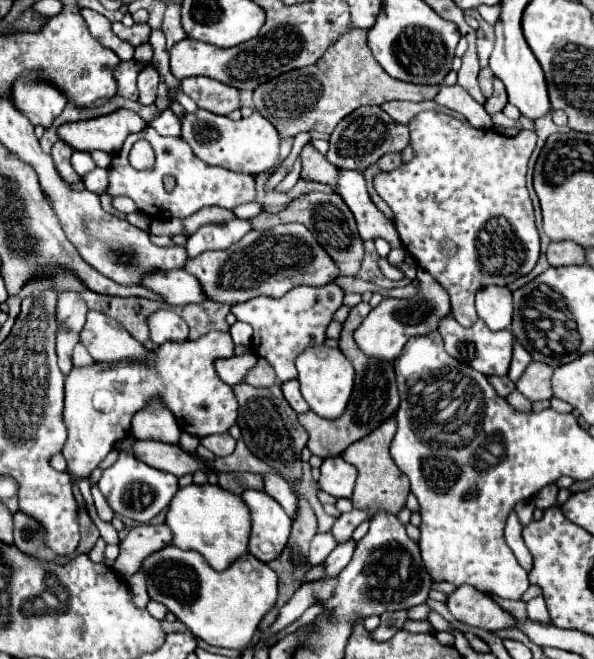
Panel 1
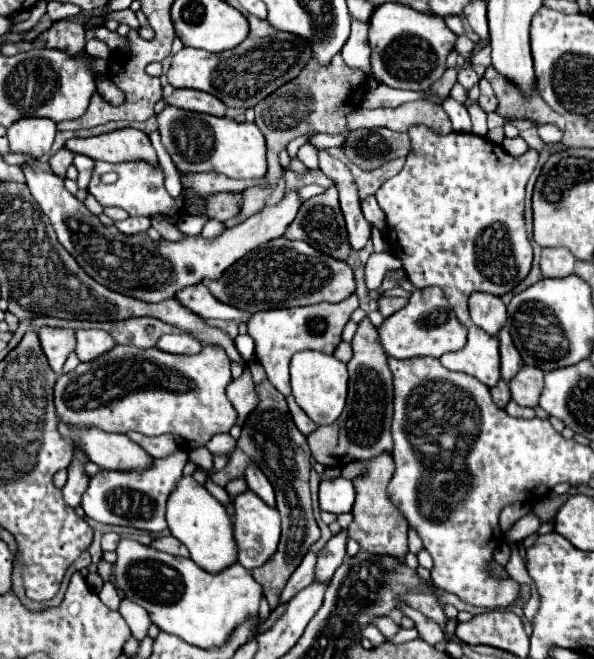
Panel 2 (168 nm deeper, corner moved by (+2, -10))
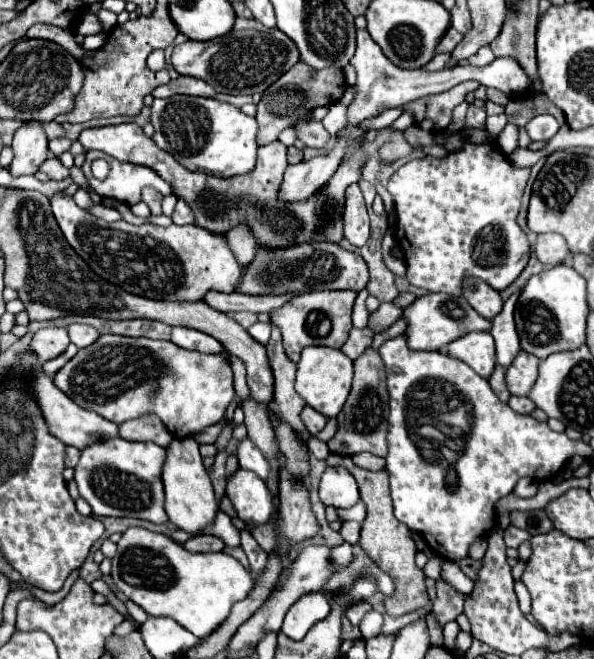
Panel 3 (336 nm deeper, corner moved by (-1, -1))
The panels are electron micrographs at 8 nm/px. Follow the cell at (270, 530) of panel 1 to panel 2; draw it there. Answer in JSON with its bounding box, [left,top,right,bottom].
[233,491,281,569]

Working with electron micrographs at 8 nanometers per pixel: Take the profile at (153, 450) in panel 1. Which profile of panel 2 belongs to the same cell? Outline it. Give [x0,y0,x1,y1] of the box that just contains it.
[59,423,153,471]

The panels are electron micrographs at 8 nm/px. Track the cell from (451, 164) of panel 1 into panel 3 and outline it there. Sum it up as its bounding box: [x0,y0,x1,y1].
[388,142,530,296]

